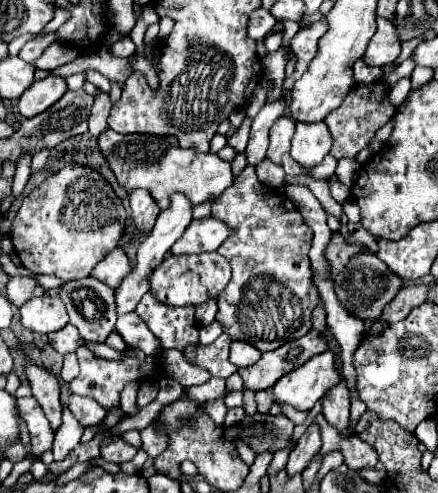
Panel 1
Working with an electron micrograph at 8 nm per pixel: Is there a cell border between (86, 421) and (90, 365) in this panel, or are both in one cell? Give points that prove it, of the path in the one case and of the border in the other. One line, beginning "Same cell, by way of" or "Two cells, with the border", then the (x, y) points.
Two cells, with the border (73, 394), (91, 397), (91, 399), (95, 399), (97, 403), (100, 403), (106, 410), (108, 410)

